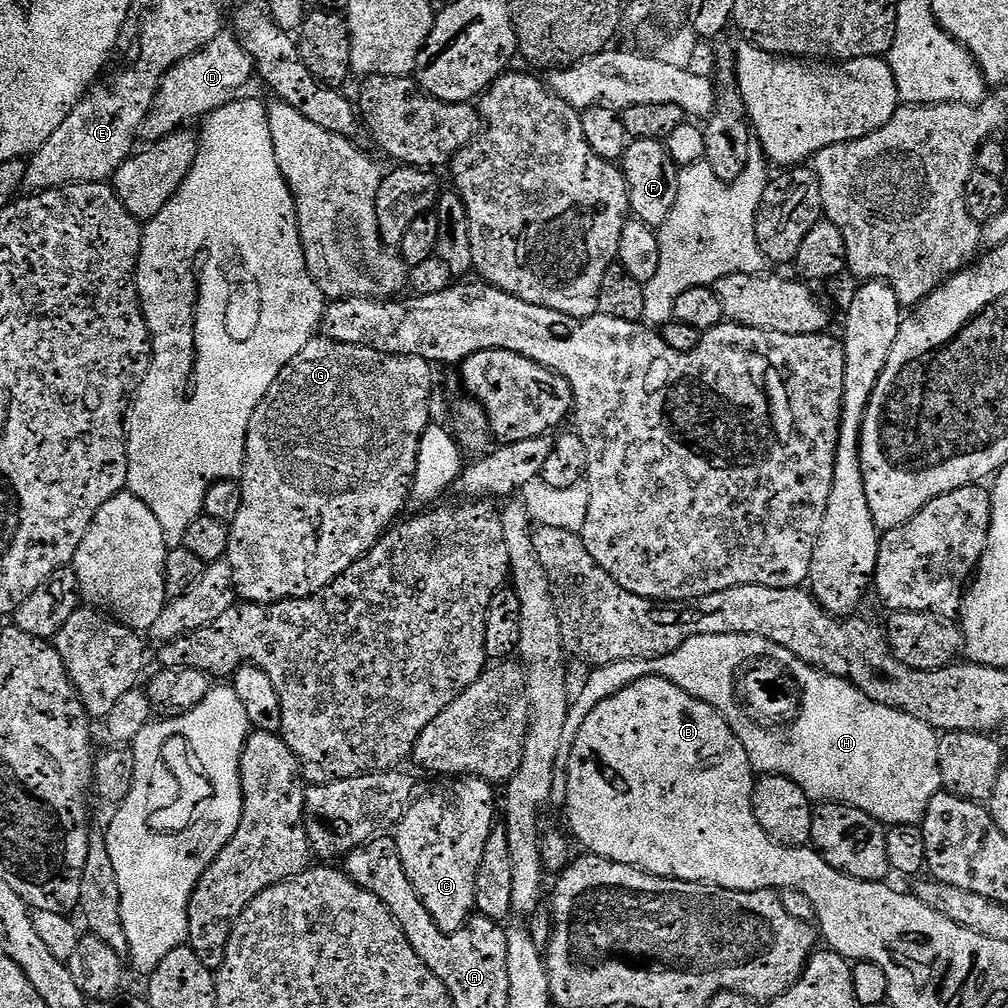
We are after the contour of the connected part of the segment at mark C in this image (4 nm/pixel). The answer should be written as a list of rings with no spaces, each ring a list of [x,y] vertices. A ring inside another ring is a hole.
[[[461,776],[453,779],[436,796],[413,799],[408,810],[394,829],[394,839],[400,851],[400,861],[416,885],[416,892],[426,910],[443,932],[457,932],[463,928],[476,912],[476,879],[478,866],[482,862],[482,850],[486,850],[486,838],[490,838],[493,824],[498,820],[498,800],[491,783],[481,776]]]

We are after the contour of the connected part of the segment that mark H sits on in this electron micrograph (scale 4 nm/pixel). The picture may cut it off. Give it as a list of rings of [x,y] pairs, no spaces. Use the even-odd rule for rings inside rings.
[[[706,634],[705,636],[692,636],[686,642],[682,642],[682,646],[678,646],[678,650],[674,650],[665,656],[659,656],[653,660],[631,660],[630,662],[610,662],[602,664],[591,669],[592,672],[588,676],[588,681],[580,688],[580,693],[575,693],[574,699],[568,706],[568,717],[566,718],[566,730],[562,730],[562,750],[558,750],[558,762],[554,770],[554,786],[552,787],[552,798],[550,801],[551,807],[563,809],[566,805],[566,782],[568,781],[568,759],[570,758],[570,750],[576,741],[578,730],[582,730],[582,722],[586,722],[586,718],[590,718],[590,710],[594,710],[594,706],[602,706],[602,702],[606,702],[606,698],[614,698],[614,694],[618,694],[618,690],[626,690],[626,686],[630,686],[634,682],[638,682],[647,676],[661,676],[670,682],[674,682],[674,686],[678,686],[682,690],[686,690],[686,694],[690,694],[694,698],[698,698],[702,702],[706,702],[710,706],[714,706],[714,710],[718,710],[718,714],[722,714],[722,718],[726,718],[728,725],[734,730],[734,734],[738,738],[738,742],[742,742],[742,746],[746,750],[746,758],[750,758],[750,766],[753,773],[763,774],[766,776],[785,776],[790,778],[790,782],[794,782],[801,790],[808,795],[808,799],[813,802],[827,802],[838,804],[849,804],[852,808],[865,811],[870,814],[875,820],[879,820],[884,826],[894,824],[920,824],[923,821],[927,804],[932,798],[941,791],[942,785],[940,782],[940,763],[938,762],[938,739],[937,729],[932,728],[926,722],[918,722],[918,718],[910,718],[910,714],[902,714],[893,708],[882,706],[878,702],[874,702],[870,698],[866,698],[866,694],[862,694],[862,690],[858,690],[850,682],[846,682],[837,676],[831,676],[825,672],[820,672],[816,668],[811,668],[806,662],[797,660],[792,657],[790,650],[786,650],[782,646],[778,646],[769,640],[763,640],[757,636],[739,636],[738,634]],[[770,658],[776,658],[782,666],[788,668],[799,668],[802,670],[802,700],[808,700],[808,706],[802,706],[802,714],[798,716],[801,723],[797,727],[790,730],[780,730],[780,734],[774,732],[770,734],[770,720],[766,720],[766,676],[754,676],[754,668],[758,668],[760,672],[766,670],[766,662]]]

